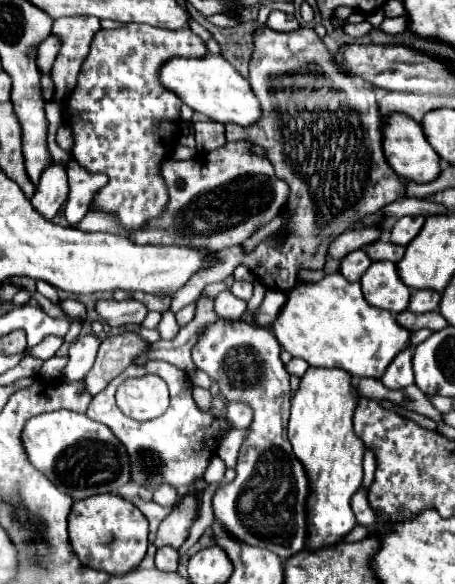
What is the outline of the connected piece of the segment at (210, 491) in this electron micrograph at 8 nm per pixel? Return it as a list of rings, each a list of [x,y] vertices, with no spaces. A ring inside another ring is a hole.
[[[220,483],[208,484],[208,487],[203,492],[200,510],[201,515],[191,527],[189,537],[181,546],[179,554],[187,554],[188,550],[200,539],[204,532],[211,527],[214,520],[214,514],[212,510],[212,497],[219,486]]]

